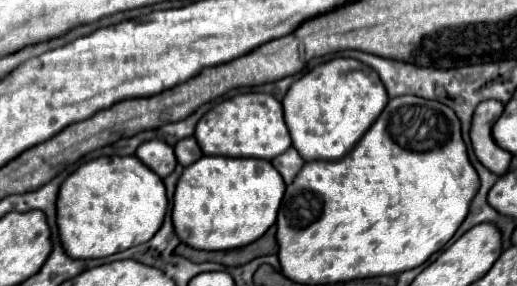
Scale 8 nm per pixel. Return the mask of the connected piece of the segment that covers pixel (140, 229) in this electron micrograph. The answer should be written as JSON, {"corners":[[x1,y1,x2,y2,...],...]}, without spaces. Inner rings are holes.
{"corners":[[101,156,69,174,57,194,57,228,71,258,103,258,153,238,167,212,163,180,135,156]]}

